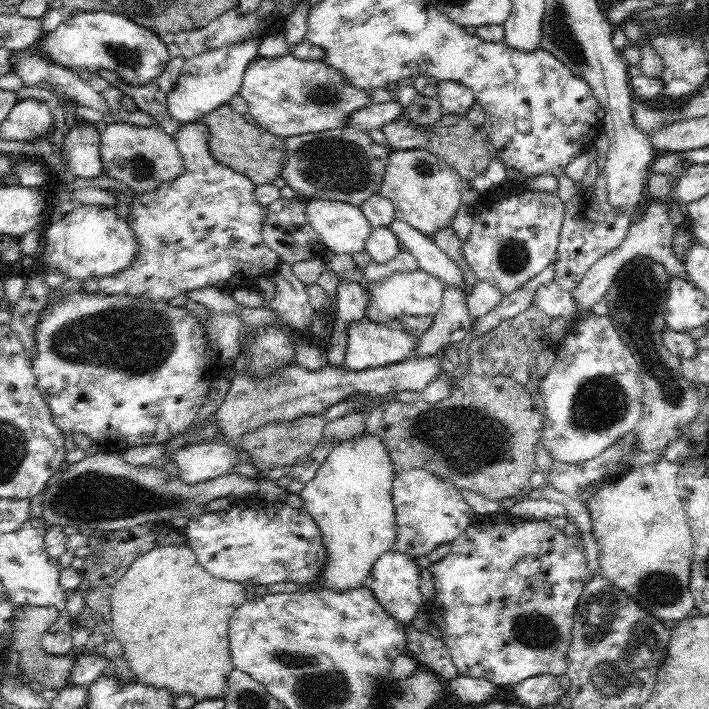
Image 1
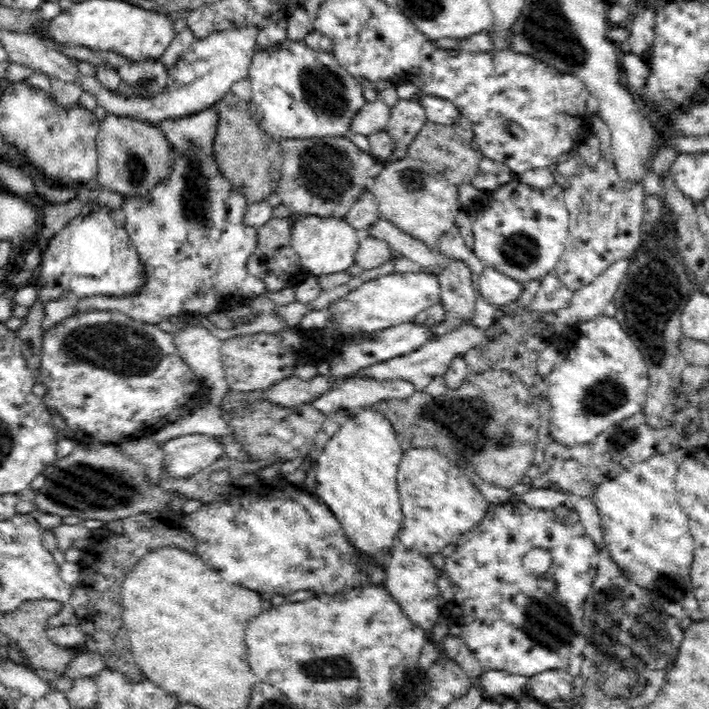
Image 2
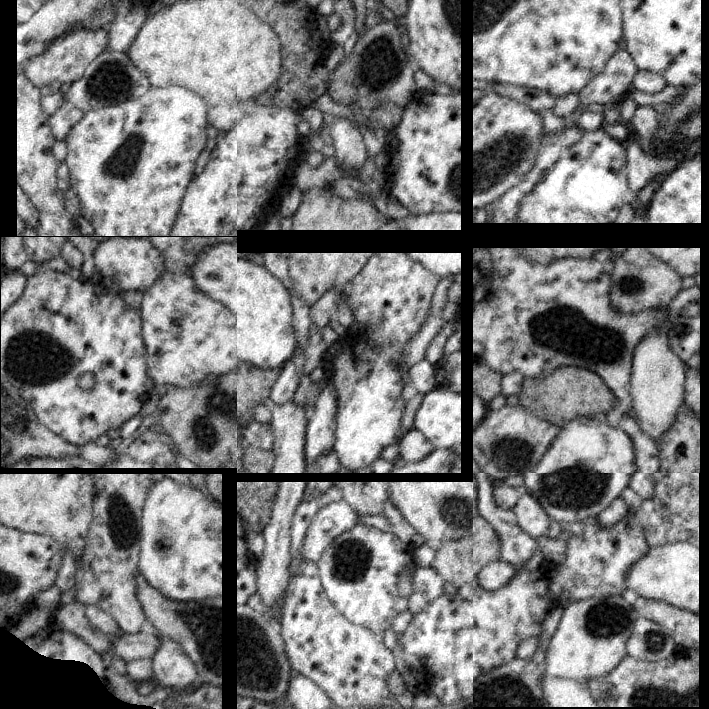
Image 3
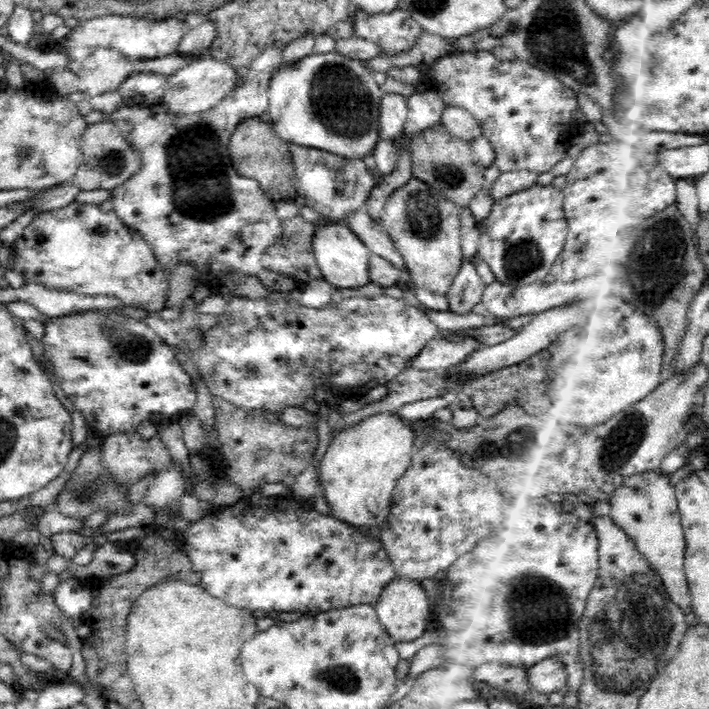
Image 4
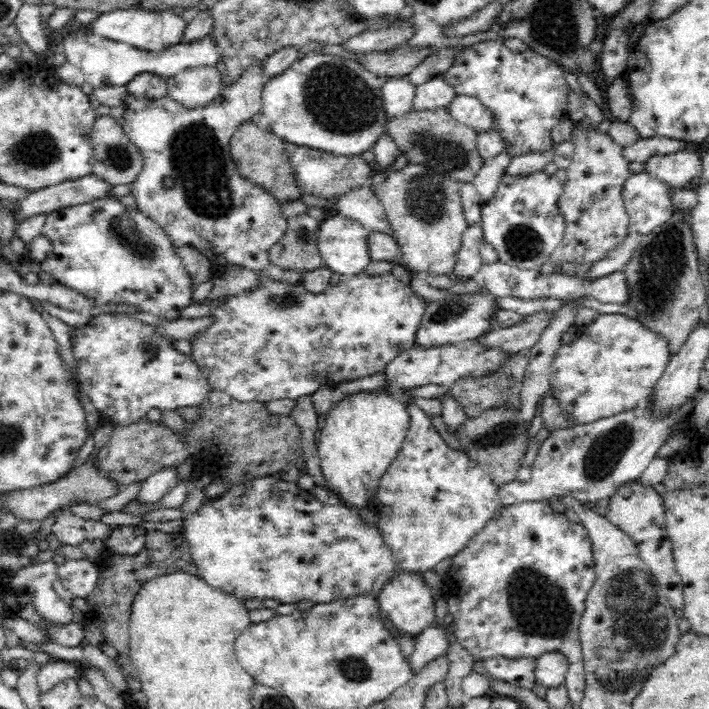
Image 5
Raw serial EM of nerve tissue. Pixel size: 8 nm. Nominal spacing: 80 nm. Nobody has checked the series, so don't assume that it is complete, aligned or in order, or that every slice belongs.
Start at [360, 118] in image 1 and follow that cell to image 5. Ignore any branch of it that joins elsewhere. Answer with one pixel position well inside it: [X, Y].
[397, 96]

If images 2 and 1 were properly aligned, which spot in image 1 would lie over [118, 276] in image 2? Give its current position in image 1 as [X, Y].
[119, 260]

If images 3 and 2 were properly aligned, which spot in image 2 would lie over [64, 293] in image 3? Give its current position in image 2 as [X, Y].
[479, 631]

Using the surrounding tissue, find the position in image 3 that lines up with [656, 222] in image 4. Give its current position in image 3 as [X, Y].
[282, 678]

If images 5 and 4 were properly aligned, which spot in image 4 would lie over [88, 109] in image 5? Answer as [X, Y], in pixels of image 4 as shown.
[80, 115]

